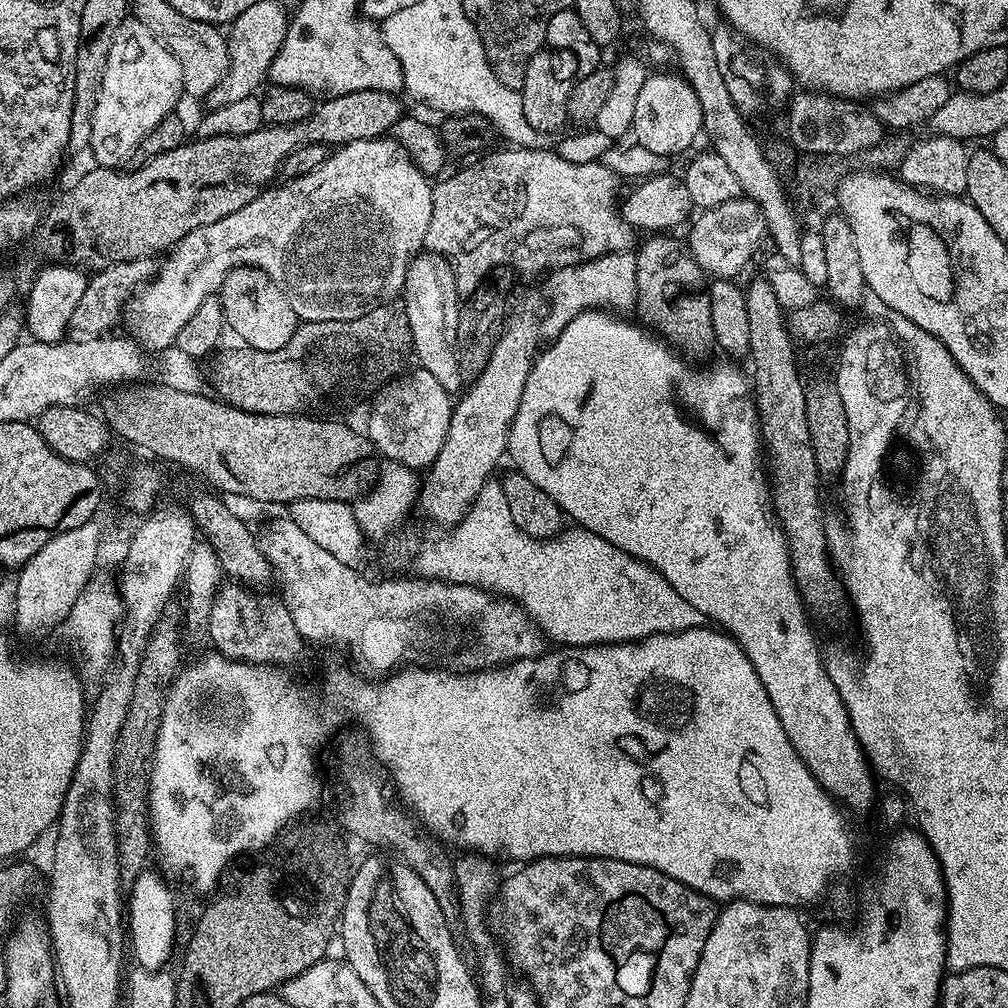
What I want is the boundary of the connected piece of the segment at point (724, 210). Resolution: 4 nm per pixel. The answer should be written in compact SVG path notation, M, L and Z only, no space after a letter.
M741 194L736 199L722 206L699 213L696 221L691 221L692 229L688 232L688 248L696 267L705 277L718 280L732 280L752 260L752 255L760 248L760 243L766 240L764 216L754 200Z

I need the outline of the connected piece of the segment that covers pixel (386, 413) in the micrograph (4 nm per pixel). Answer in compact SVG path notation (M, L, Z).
M414 368L398 380L394 378L381 385L374 397L365 433L375 451L382 452L387 461L413 470L431 467L449 429L454 407L451 393L442 388L432 372Z

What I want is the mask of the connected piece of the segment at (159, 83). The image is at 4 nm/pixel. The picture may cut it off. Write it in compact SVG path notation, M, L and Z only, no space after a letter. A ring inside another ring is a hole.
M135 18L125 19L124 24L118 30L118 34L114 38L114 46L110 46L110 62L106 62L106 78L102 78L102 95L98 98L98 110L94 110L90 121L90 153L96 159L95 163L101 168L119 169L121 166L127 165L132 159L134 150L142 142L142 138L146 138L146 134L150 134L150 130L154 130L154 126L158 126L158 122L162 122L162 118L173 115L176 103L179 102L180 96L184 92L184 83L182 82L182 70L180 63L174 58L174 54L165 46L163 40L156 35L152 29L141 24Z

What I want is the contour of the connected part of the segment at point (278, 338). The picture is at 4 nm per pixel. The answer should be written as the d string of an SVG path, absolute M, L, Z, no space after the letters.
M235 268L229 272L218 293L224 307L224 322L236 331L237 341L265 354L277 354L283 350L296 332L298 317L290 306L288 293L257 268Z

